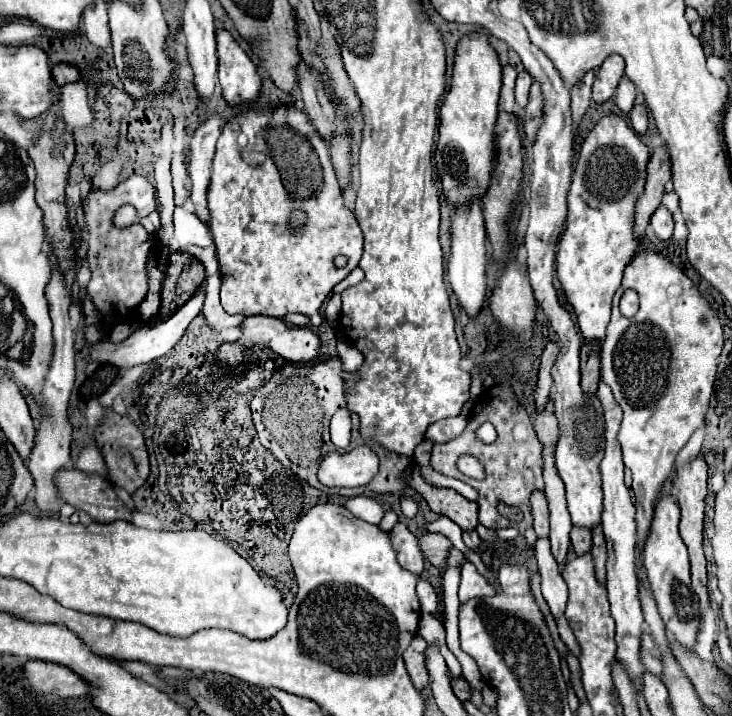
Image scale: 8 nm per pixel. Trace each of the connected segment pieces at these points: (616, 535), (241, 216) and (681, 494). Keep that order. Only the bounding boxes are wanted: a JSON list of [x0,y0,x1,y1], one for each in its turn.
[[597,381,647,687],[207,107,363,326],[673,453,709,609]]

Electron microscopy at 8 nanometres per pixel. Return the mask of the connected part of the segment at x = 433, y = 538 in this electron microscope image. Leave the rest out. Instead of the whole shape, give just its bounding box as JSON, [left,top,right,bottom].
[421,533,453,567]

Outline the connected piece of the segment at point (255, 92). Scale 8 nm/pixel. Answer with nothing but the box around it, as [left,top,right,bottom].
[217,27,261,107]

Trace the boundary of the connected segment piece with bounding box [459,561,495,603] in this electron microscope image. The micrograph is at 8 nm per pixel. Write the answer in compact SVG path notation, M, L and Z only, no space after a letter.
M463 563L461 567L461 585L459 585L459 601L467 603L473 597L485 597L485 595L495 595L495 587L487 583L483 575L475 569L473 563Z

